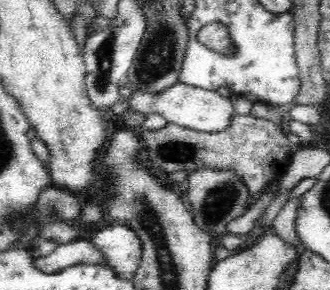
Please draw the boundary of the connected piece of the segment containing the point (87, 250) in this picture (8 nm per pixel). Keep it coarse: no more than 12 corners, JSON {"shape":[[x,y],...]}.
{"shape":[[83,238],[34,258],[45,274],[86,263],[108,268],[105,256]]}

